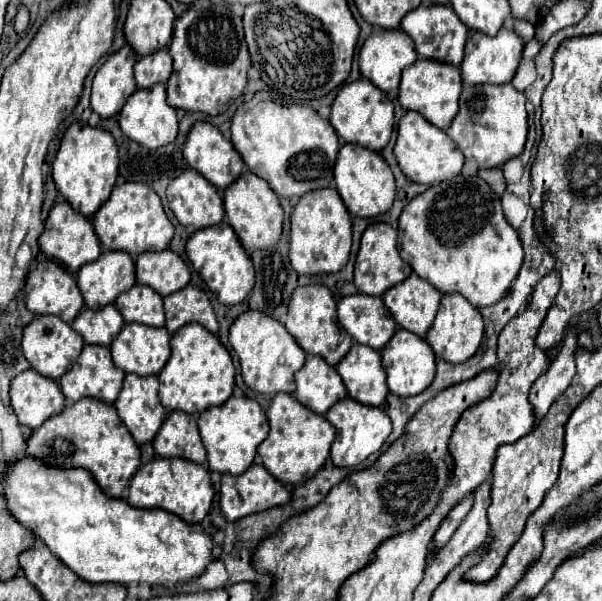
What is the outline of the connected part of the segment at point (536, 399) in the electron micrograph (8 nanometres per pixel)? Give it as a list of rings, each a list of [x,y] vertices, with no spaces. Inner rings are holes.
[[[574,328],[574,330],[568,330],[568,334],[564,336],[562,348],[560,348],[558,356],[552,360],[550,368],[540,378],[536,378],[536,382],[532,384],[530,402],[534,406],[536,424],[548,412],[550,404],[554,400],[558,400],[564,394],[564,390],[570,386],[572,370],[574,370],[576,344],[578,344],[578,330]]]

